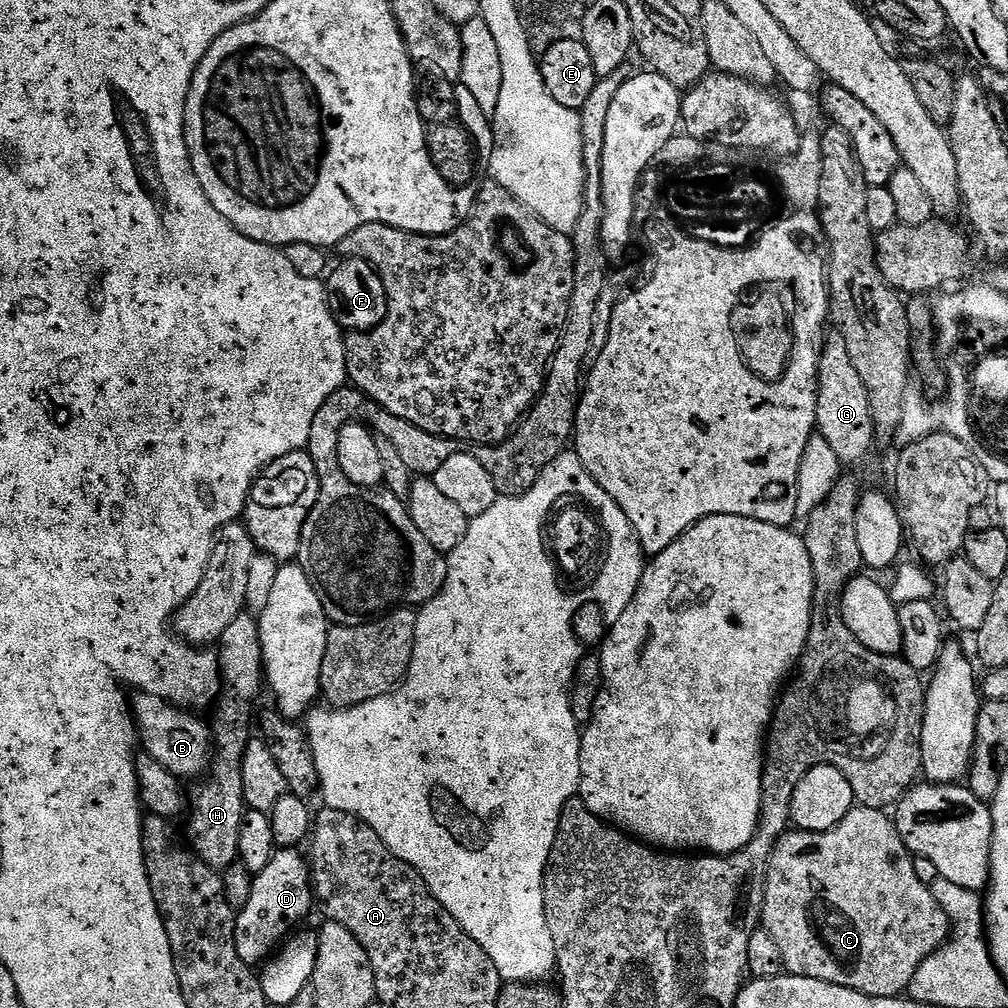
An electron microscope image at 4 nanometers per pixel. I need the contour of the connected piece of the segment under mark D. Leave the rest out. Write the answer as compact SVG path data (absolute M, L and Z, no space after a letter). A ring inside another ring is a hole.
M281 848L270 858L266 870L255 873L250 890L250 902L236 912L236 929L234 930L234 942L238 946L238 958L242 962L253 966L265 963L301 927L300 924L308 915L314 912L314 889L312 886L312 870L309 861L302 851L293 848Z

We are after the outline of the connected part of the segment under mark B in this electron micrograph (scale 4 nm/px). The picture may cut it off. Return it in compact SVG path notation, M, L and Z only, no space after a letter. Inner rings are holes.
M145 692L133 695L130 700L130 712L136 721L136 731L143 751L154 758L154 762L162 762L170 774L187 778L200 778L207 773L214 755L212 731L207 723L195 720L191 711L167 704L157 696ZM136 696L136 697L135 697Z

